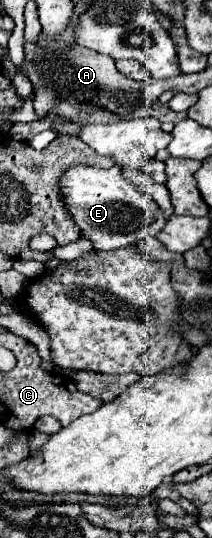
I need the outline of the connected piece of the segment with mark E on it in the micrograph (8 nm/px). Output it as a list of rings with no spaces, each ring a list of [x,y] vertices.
[[[74,166],[60,180],[60,192],[64,194],[64,202],[80,226],[82,236],[94,242],[94,250],[124,248],[146,236],[158,236],[160,228],[166,224],[160,206],[150,196],[128,184],[122,178],[118,166],[106,170],[92,166]]]

